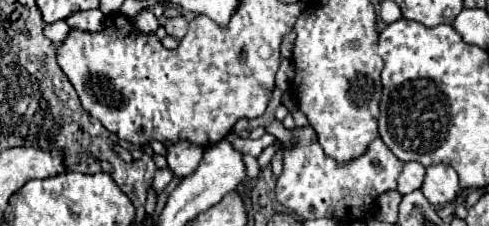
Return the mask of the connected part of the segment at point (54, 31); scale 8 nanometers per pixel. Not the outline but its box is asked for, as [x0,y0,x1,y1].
[43,21,69,43]

